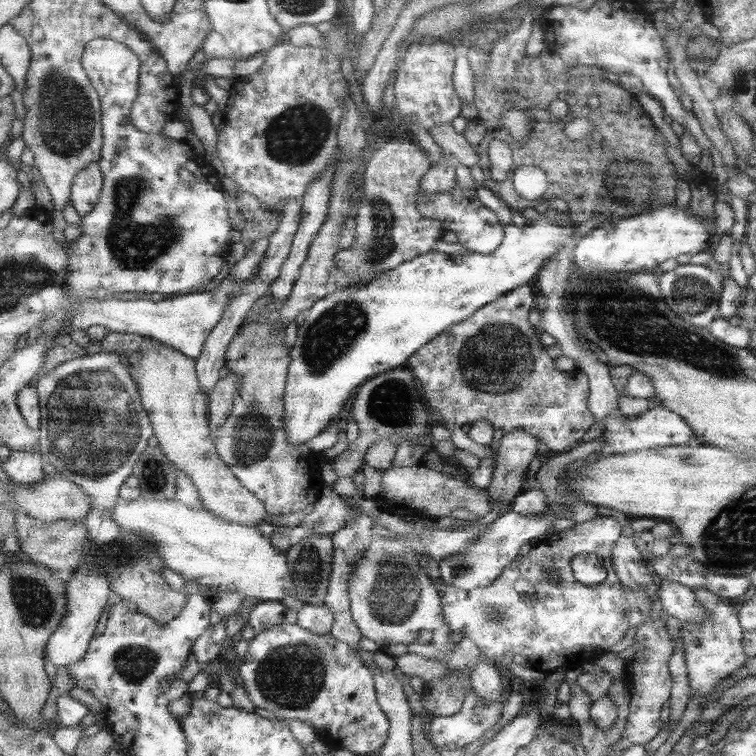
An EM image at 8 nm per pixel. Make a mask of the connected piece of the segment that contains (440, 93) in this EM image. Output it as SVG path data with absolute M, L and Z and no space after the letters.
M436 41L414 42L403 50L402 67L398 69L395 82L395 106L406 122L410 118L419 126L429 130L436 123L452 123L462 110L461 99L452 86L454 70L454 48L450 44Z

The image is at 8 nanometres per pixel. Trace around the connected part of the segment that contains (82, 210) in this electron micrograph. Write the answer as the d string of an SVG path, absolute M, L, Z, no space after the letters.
M101 161L93 162L76 176L73 188L72 203L82 217L88 217L96 210L105 186L105 175Z

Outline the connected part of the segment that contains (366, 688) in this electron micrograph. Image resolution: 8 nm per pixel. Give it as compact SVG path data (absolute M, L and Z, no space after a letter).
M299 623L279 624L250 641L240 675L257 708L311 725L326 747L370 755L387 744L391 719L380 705L374 672L350 643L314 634Z

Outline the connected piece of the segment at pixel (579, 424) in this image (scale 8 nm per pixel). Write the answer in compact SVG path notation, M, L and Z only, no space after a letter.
M528 282L526 284L517 286L515 289L509 290L504 296L500 296L496 300L489 302L487 305L484 305L481 310L478 310L471 318L460 322L459 325L453 325L451 329L446 330L444 333L440 333L438 337L435 337L434 340L430 340L426 345L422 345L418 351L412 354L412 358L406 362L408 364L408 370L412 373L412 376L415 378L422 395L424 396L424 402L426 405L442 416L441 423L446 430L450 431L450 438L454 442L457 448L460 450L468 450L470 454L476 454L478 457L479 452L481 451L481 445L476 444L467 436L466 427L471 426L479 420L487 420L494 429L503 430L503 433L514 432L521 430L522 432L527 432L535 438L537 438L542 444L548 446L550 453L558 453L564 450L572 449L577 446L581 441L582 437L590 426L594 424L595 420L593 414L588 410L587 400L589 395L589 380L588 377L578 368L575 368L573 371L560 371L554 365L554 359L548 355L547 347L544 346L540 341L540 331L538 331L532 324L529 322L529 314L536 305L535 301L535 287L533 282Z

